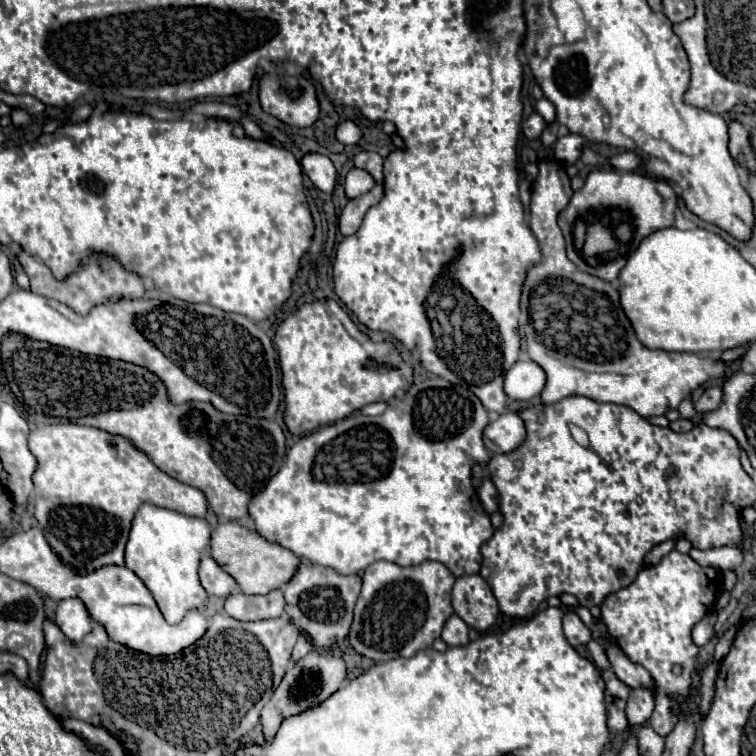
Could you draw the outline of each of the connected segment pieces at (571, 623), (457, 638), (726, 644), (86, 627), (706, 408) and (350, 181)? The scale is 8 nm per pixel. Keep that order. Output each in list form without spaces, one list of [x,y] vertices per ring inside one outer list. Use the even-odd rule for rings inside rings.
[[[568,610],[564,614],[564,636],[572,646],[588,644],[592,640],[590,630],[584,626],[584,622],[580,620],[580,616],[574,610]]]
[[[454,614],[446,622],[446,626],[442,630],[442,640],[448,646],[464,646],[464,644],[468,644],[468,626],[466,626],[466,622]]]
[[[732,626],[732,628],[730,628],[730,630],[728,630],[720,640],[718,640],[718,644],[716,644],[716,652],[714,652],[714,660],[716,660],[716,662],[720,662],[720,660],[728,654],[736,630],[738,630],[738,626]]]
[[[80,598],[60,600],[56,608],[56,626],[72,640],[80,642],[92,630],[92,618]]]
[[[708,386],[704,390],[704,394],[698,398],[698,402],[694,404],[696,412],[698,414],[704,414],[704,412],[712,412],[716,408],[720,408],[720,402],[722,402],[722,388],[720,386]]]
[[[352,168],[348,174],[346,174],[346,180],[344,180],[344,190],[346,190],[346,196],[348,198],[356,198],[368,190],[374,188],[374,178],[362,170],[362,168]]]

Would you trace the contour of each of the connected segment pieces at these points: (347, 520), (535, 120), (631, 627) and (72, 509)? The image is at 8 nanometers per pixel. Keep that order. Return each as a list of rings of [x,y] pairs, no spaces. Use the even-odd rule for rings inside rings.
[[[436,376],[436,378],[426,378],[424,382],[414,384],[410,388],[410,400],[394,400],[380,416],[364,416],[360,412],[354,412],[340,422],[324,426],[312,434],[306,434],[288,450],[280,472],[266,484],[266,488],[260,494],[256,494],[250,500],[248,510],[250,510],[250,518],[256,522],[256,532],[264,536],[266,540],[292,550],[298,558],[310,560],[312,564],[334,568],[338,574],[362,574],[376,560],[388,560],[398,566],[416,566],[416,564],[422,564],[424,560],[436,560],[444,564],[456,578],[464,574],[478,574],[482,564],[480,546],[494,534],[490,516],[486,514],[472,486],[472,466],[474,464],[486,466],[490,460],[490,452],[486,450],[482,442],[482,432],[488,426],[488,422],[490,422],[488,412],[482,406],[482,402],[476,398],[476,394],[472,394],[472,390],[464,386],[456,386]]]
[[[532,112],[532,116],[530,116],[528,122],[524,124],[524,136],[530,138],[530,140],[534,140],[534,138],[538,138],[538,136],[542,134],[544,128],[546,128],[544,118],[542,118],[538,112]]]
[[[670,550],[656,566],[648,566],[640,570],[638,578],[628,586],[614,594],[610,594],[602,610],[602,620],[608,628],[610,638],[622,648],[622,652],[636,664],[642,664],[656,682],[656,708],[650,718],[650,726],[660,736],[668,736],[676,724],[676,712],[684,708],[668,698],[668,694],[686,696],[692,688],[692,672],[694,658],[698,654],[698,646],[692,642],[692,628],[706,610],[712,608],[716,594],[720,592],[722,576],[718,570],[702,568],[688,554],[678,550]],[[680,664],[682,672],[676,676],[672,668]]]
[[[54,424],[42,426],[30,432],[28,448],[36,456],[38,466],[32,474],[34,482],[34,518],[44,530],[48,544],[56,550],[56,556],[62,562],[68,562],[78,574],[90,574],[102,566],[124,566],[124,546],[128,540],[132,518],[140,504],[148,502],[154,506],[162,506],[168,510],[176,510],[186,516],[204,518],[208,504],[206,496],[188,484],[174,480],[172,476],[164,474],[154,462],[138,450],[128,438],[108,434],[104,430],[80,424]]]

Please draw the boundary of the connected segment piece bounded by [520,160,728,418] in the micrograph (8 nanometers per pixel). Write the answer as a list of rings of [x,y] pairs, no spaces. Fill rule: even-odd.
[[[552,160],[540,162],[538,168],[540,168],[540,174],[534,182],[532,198],[530,198],[530,228],[540,242],[542,262],[528,268],[526,284],[524,284],[528,288],[522,288],[528,292],[522,294],[520,302],[522,302],[522,308],[524,308],[524,302],[528,302],[528,310],[524,310],[528,314],[528,324],[526,324],[528,356],[536,364],[540,364],[546,372],[546,386],[540,394],[542,402],[554,404],[568,396],[584,396],[584,398],[594,398],[596,402],[622,404],[636,410],[642,418],[650,418],[650,416],[660,416],[669,409],[677,409],[678,404],[692,394],[692,390],[706,384],[708,380],[724,378],[728,372],[728,366],[718,358],[686,354],[686,352],[658,352],[658,350],[646,348],[636,338],[634,328],[620,306],[618,290],[610,282],[604,282],[596,276],[580,272],[568,260],[565,239],[556,222],[558,212],[568,204],[572,196],[572,188],[566,172],[560,170],[562,166]],[[536,286],[540,286],[538,292],[534,290]]]

